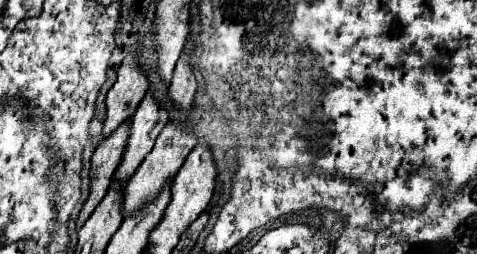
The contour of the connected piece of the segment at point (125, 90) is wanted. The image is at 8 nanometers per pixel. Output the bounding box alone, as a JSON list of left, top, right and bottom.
[103,53,149,137]

